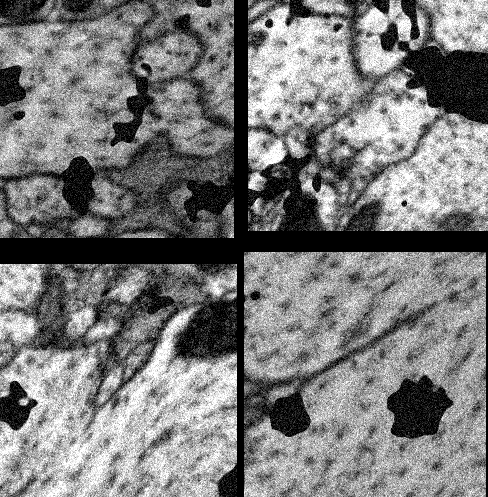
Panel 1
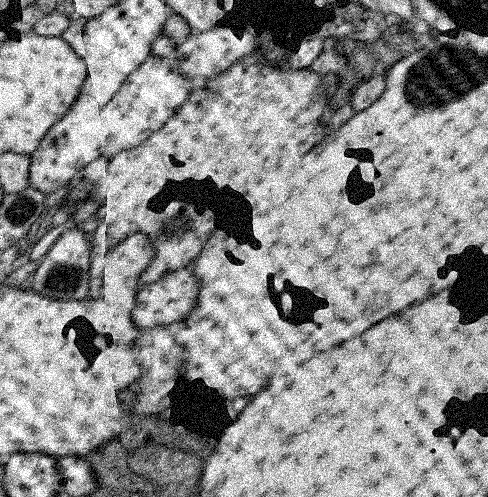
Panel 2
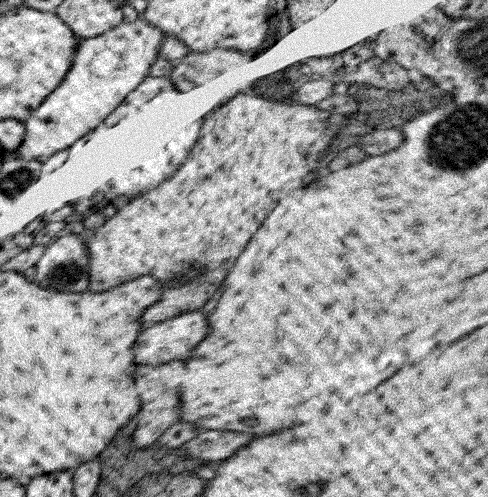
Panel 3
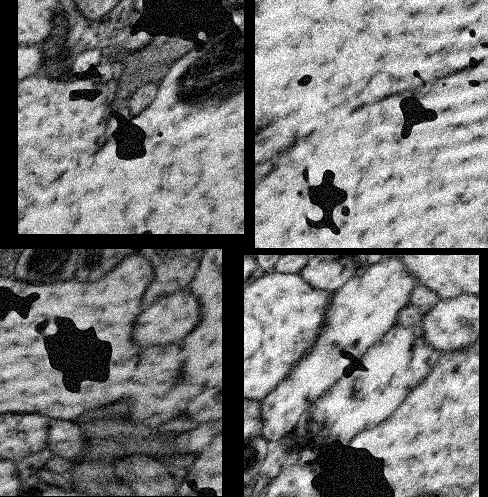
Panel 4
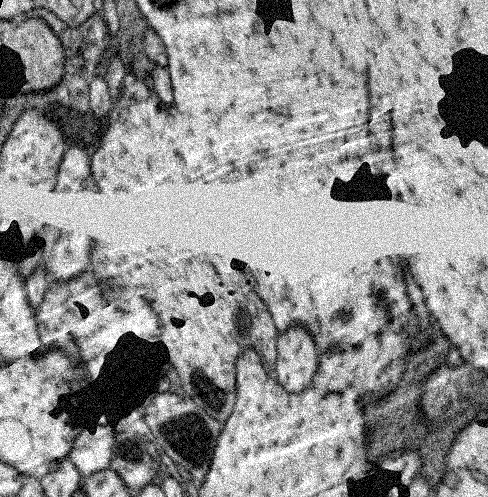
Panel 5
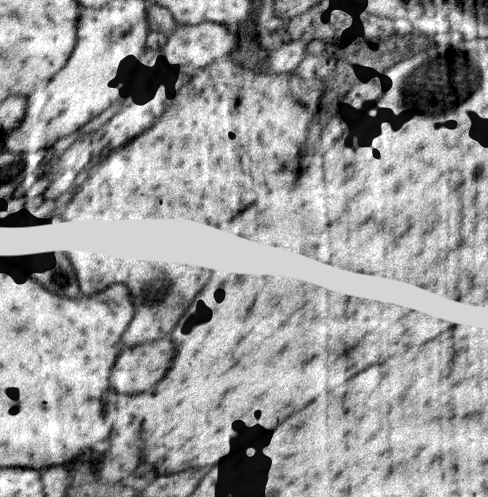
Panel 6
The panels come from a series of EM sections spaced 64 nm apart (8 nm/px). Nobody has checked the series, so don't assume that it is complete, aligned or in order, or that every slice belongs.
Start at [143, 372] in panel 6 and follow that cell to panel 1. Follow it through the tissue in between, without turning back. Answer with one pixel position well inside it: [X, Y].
[166, 60]

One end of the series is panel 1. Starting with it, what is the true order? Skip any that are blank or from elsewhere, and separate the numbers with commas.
1, 5, 4, 2, 3, 6

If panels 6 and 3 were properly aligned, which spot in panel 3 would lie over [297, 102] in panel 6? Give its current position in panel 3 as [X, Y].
[310, 128]

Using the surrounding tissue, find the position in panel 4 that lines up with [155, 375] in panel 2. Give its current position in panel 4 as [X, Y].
[135, 392]

